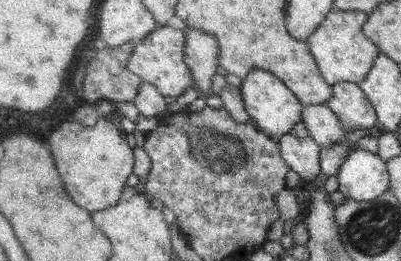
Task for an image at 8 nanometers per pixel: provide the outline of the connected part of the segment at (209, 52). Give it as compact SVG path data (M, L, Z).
M198 29L184 30L186 42L184 62L193 72L195 88L213 94L212 77L217 74L219 48L212 34Z

